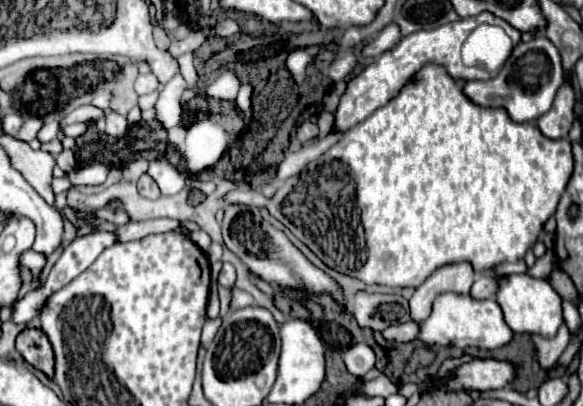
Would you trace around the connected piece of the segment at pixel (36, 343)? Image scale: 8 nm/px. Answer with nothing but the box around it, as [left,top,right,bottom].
[16,328,54,378]

